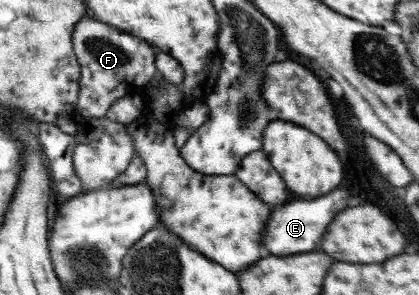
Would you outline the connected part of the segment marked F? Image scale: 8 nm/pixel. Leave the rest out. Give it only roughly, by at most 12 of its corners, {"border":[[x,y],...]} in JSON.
{"border":[[85,17],[77,110],[103,118],[160,71],[144,38]]}

